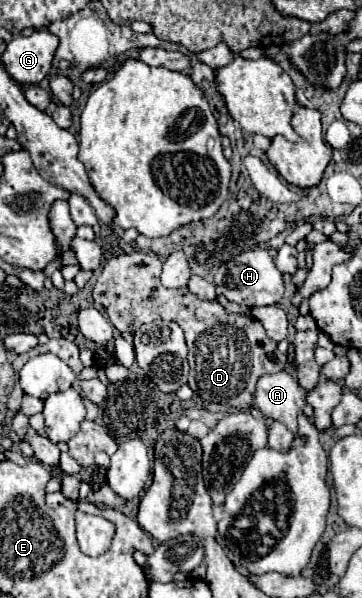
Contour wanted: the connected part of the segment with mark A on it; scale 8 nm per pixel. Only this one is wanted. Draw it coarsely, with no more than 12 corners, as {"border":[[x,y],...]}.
{"border":[[286,370],[260,376],[254,406],[296,432],[312,418],[306,394]]}

